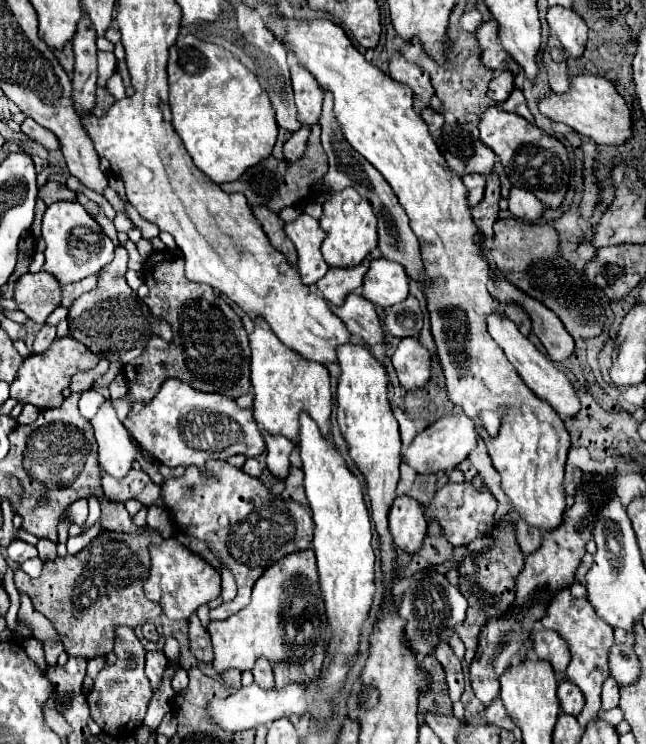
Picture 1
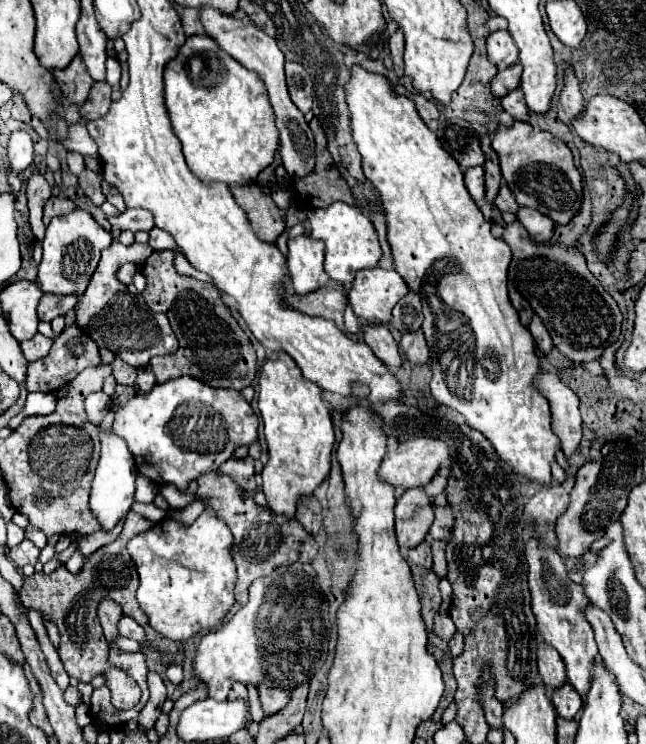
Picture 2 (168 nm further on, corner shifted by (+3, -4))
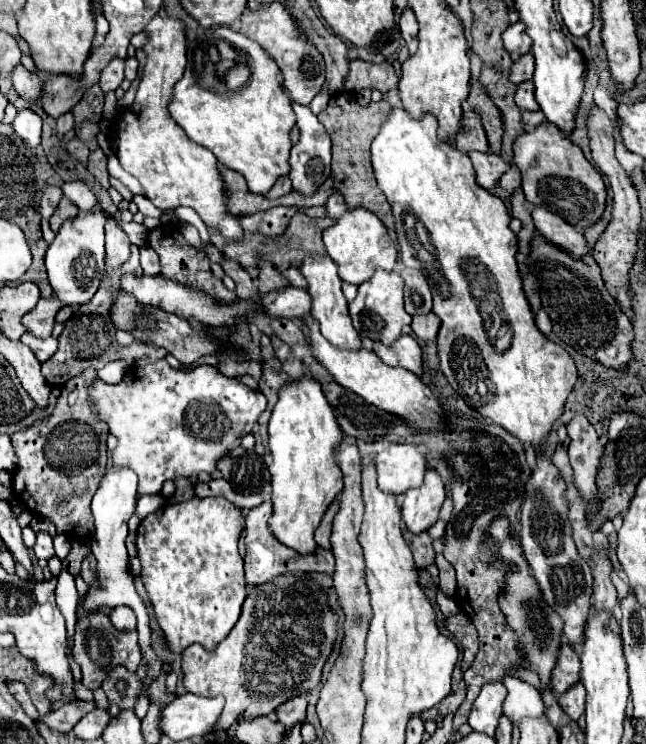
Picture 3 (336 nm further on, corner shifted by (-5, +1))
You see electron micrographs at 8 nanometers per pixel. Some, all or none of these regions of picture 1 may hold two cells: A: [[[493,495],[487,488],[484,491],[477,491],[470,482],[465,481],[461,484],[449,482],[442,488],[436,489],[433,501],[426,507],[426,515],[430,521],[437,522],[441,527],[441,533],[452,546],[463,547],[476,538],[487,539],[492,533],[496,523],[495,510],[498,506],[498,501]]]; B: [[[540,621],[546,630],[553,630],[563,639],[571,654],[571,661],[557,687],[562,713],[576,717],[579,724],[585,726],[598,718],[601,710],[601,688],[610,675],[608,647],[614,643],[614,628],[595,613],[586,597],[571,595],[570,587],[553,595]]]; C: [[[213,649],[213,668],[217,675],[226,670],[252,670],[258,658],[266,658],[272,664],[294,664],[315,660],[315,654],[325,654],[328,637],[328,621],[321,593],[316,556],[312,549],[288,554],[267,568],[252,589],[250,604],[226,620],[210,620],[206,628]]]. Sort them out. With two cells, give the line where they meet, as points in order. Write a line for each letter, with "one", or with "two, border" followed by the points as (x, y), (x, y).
A: one
B: two, border (564, 677), (572, 682), (584, 697), (584, 703), (575, 716)
C: one

